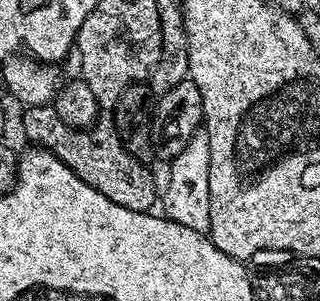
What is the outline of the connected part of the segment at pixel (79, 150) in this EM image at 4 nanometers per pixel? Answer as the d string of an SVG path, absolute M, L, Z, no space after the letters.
M51 103L33 105L24 108L23 133L32 146L47 149L61 161L65 167L73 170L89 187L101 191L105 199L125 207L129 211L146 213L157 201L155 177L146 169L144 162L131 154L121 143L115 130L114 120L110 116L100 116L90 128L75 129L61 121Z

